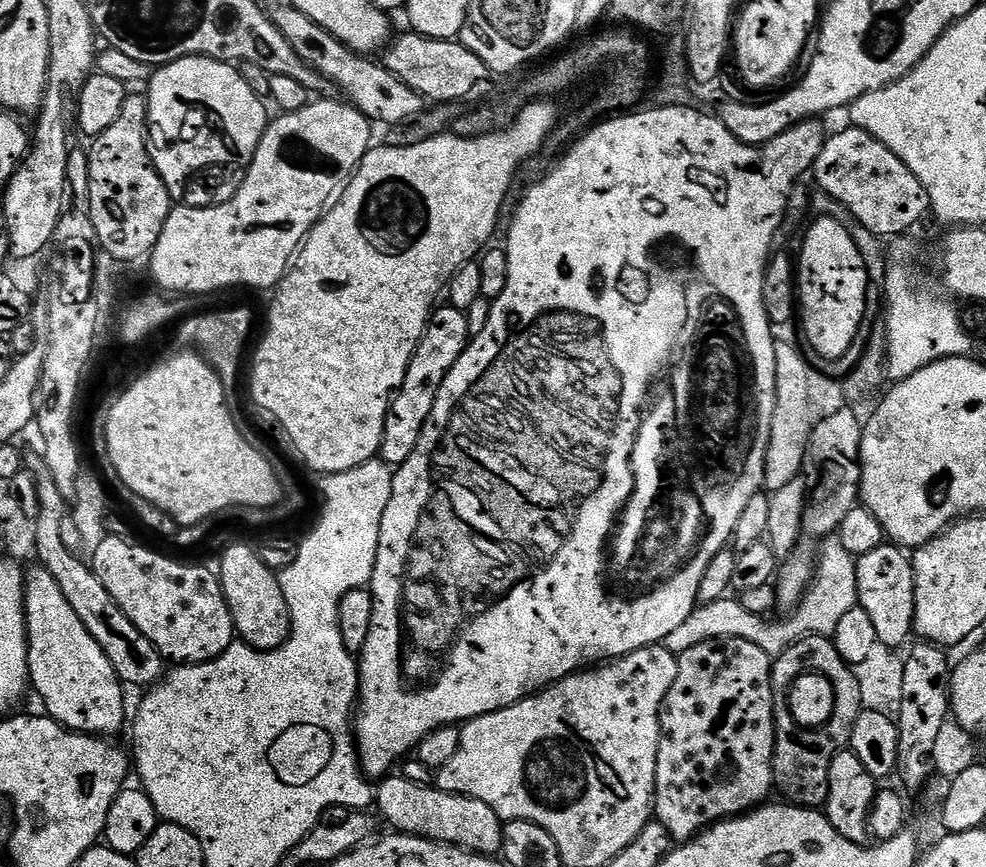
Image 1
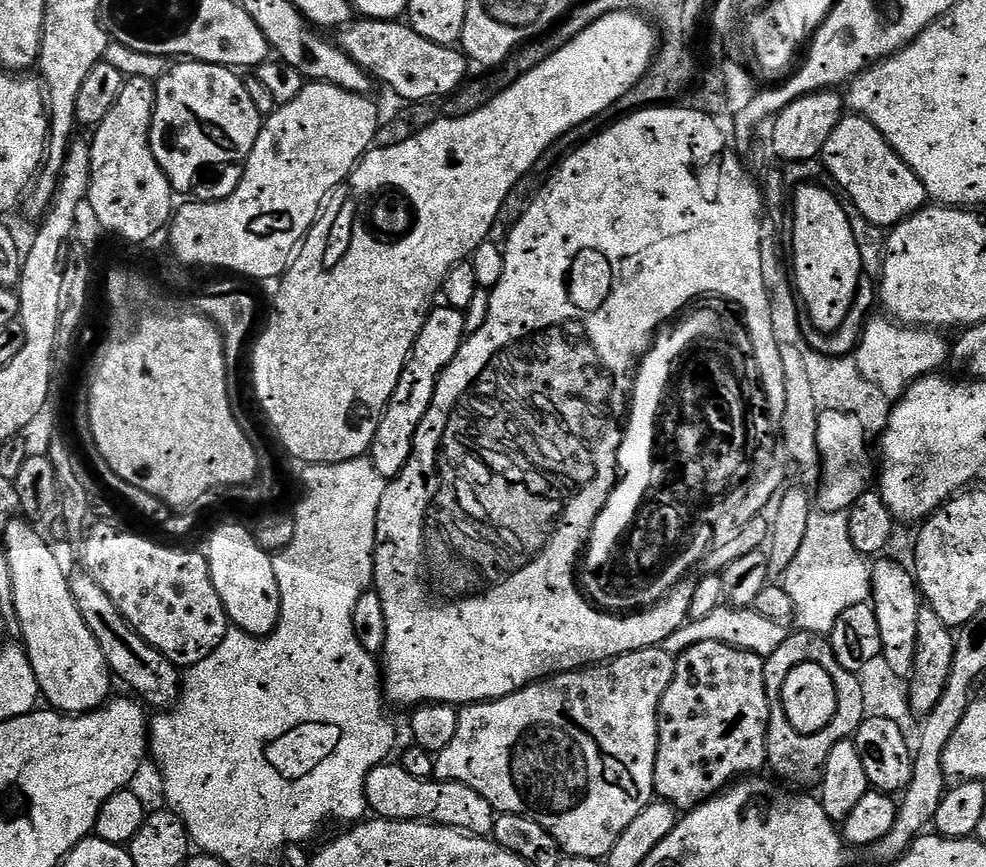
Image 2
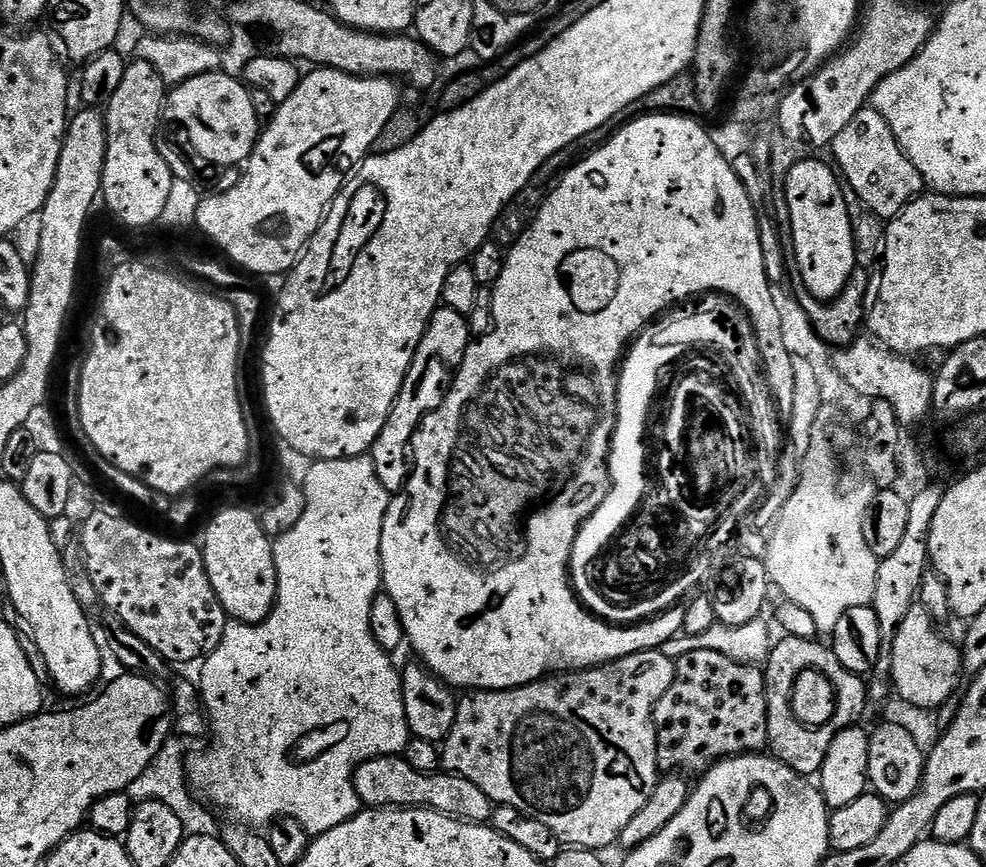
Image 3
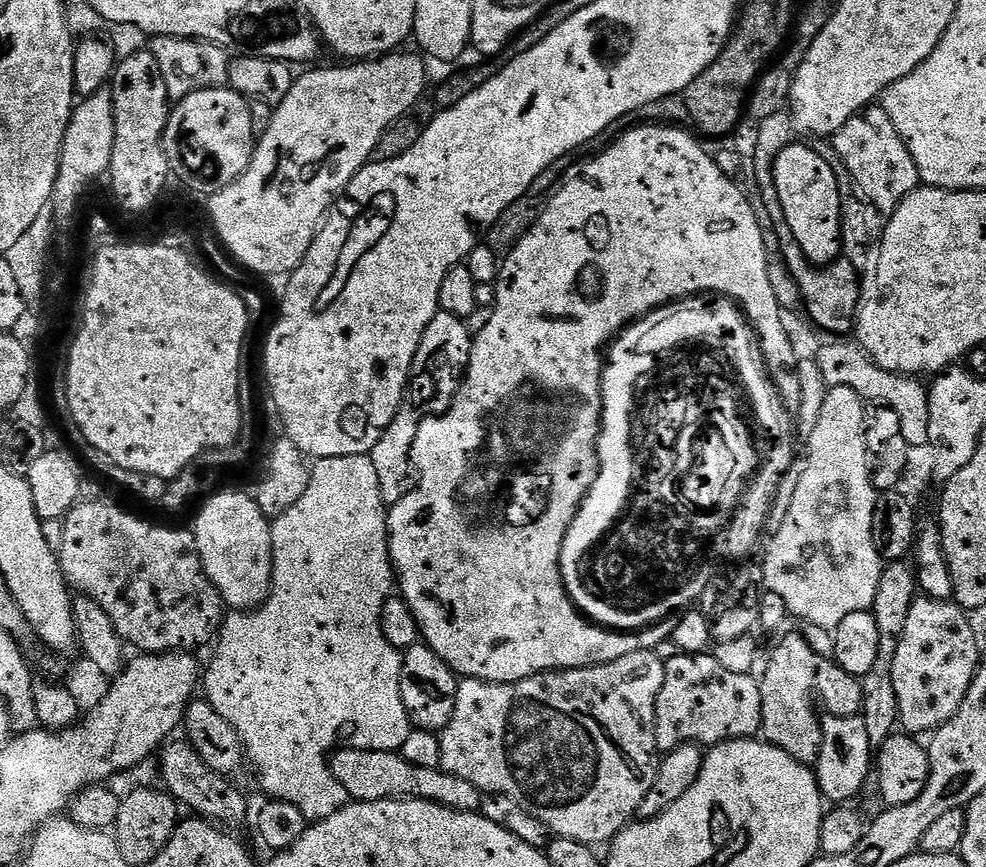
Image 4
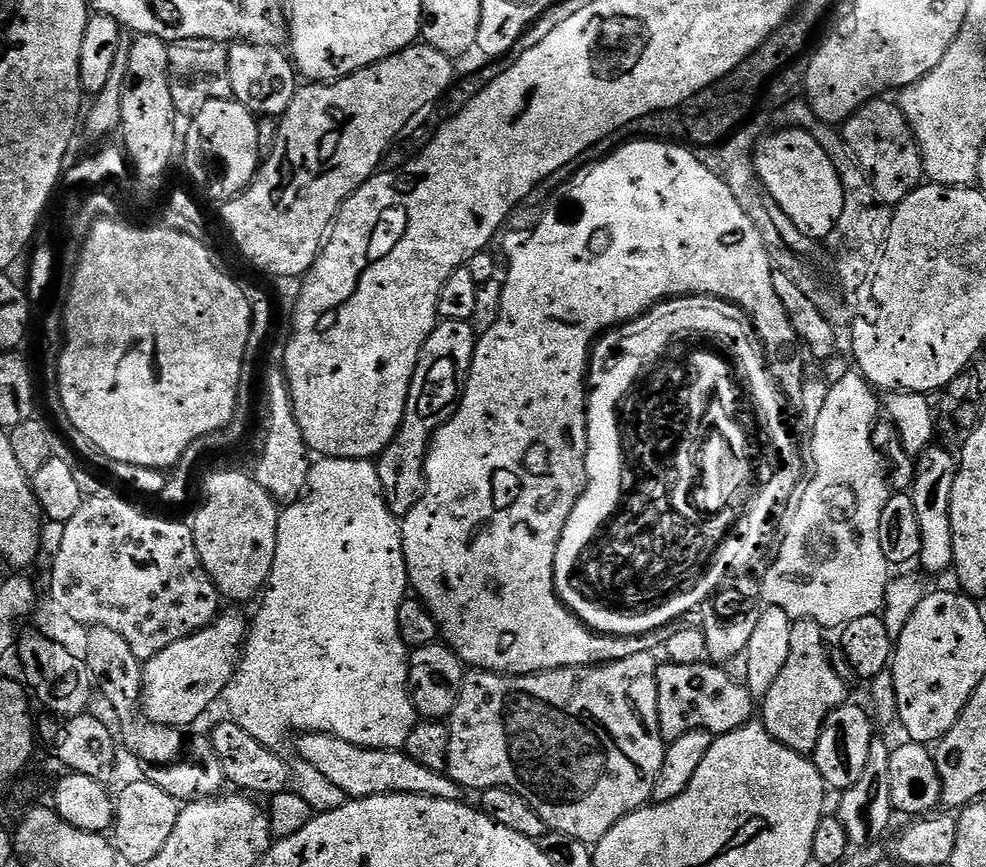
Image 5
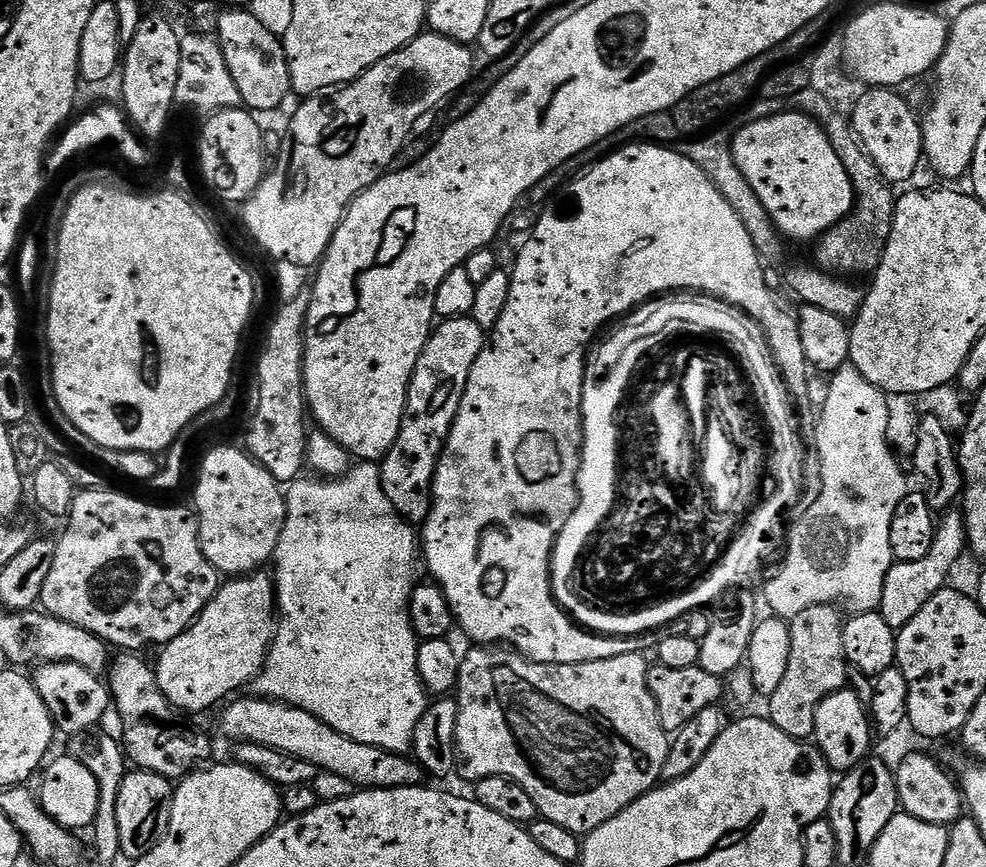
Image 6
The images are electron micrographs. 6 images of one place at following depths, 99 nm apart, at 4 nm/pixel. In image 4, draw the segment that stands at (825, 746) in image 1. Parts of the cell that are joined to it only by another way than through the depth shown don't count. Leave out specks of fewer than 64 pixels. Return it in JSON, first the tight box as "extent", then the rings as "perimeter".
{"extent":[759,631,864,765],"perimeter":[[[799,631],[784,636],[776,644],[768,669],[759,677],[762,694],[762,736],[767,743],[778,750],[790,754],[800,764],[815,765],[820,757],[820,747],[824,737],[821,717],[816,717],[816,696],[824,703],[825,713],[833,716],[859,716],[864,706],[864,685],[857,677],[843,672],[835,659],[827,660],[822,654],[814,654]]]}

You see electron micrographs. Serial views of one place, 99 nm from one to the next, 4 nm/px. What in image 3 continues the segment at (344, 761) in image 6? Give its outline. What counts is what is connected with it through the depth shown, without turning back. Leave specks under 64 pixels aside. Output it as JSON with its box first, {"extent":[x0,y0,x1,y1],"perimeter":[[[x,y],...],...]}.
{"extent":[354,756,494,825],"perimeter":[[[379,756],[362,762],[356,767],[354,777],[356,792],[361,805],[368,808],[415,808],[427,806],[443,816],[450,816],[470,824],[487,825],[492,819],[494,805],[492,799],[474,782],[455,774],[423,776],[418,774],[400,756]]]}

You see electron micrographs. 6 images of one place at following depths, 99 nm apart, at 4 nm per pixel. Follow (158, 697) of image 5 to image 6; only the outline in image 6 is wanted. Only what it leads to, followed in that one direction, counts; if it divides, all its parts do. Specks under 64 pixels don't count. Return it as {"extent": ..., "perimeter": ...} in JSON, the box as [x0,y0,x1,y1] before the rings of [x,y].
{"extent":[154,570,278,713],"perimeter":[[[257,570],[247,576],[221,583],[216,597],[202,610],[200,618],[188,631],[159,649],[160,661],[154,664],[158,686],[173,708],[181,713],[204,712],[219,700],[227,701],[239,688],[253,683],[268,660],[268,651],[276,636],[278,609],[276,607],[276,581],[267,571]]]}

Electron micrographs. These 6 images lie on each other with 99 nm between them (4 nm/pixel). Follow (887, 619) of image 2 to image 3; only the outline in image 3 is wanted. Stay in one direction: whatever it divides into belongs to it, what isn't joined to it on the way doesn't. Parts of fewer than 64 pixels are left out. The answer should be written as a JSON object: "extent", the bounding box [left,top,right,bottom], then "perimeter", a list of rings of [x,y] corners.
{"extent":[890,606,962,710],"perimeter":[[[914,606],[910,614],[898,626],[898,634],[892,643],[892,670],[890,673],[894,692],[904,703],[915,708],[939,710],[953,699],[956,683],[962,677],[962,652],[934,626],[930,614]]]}

